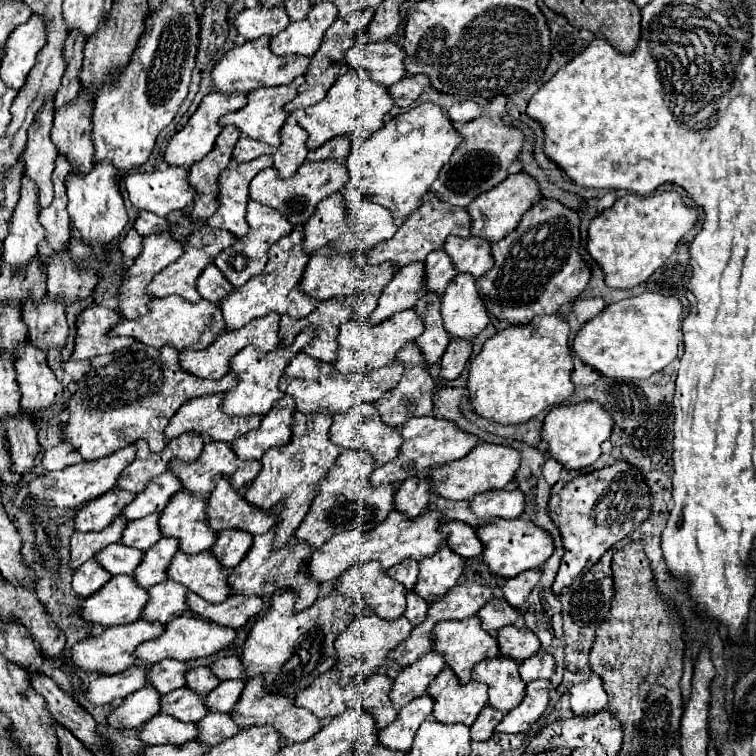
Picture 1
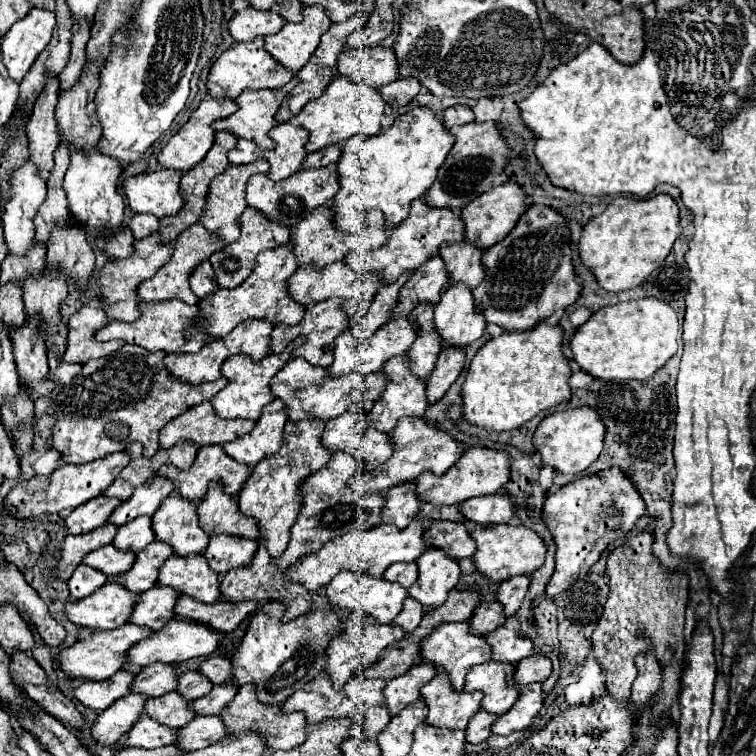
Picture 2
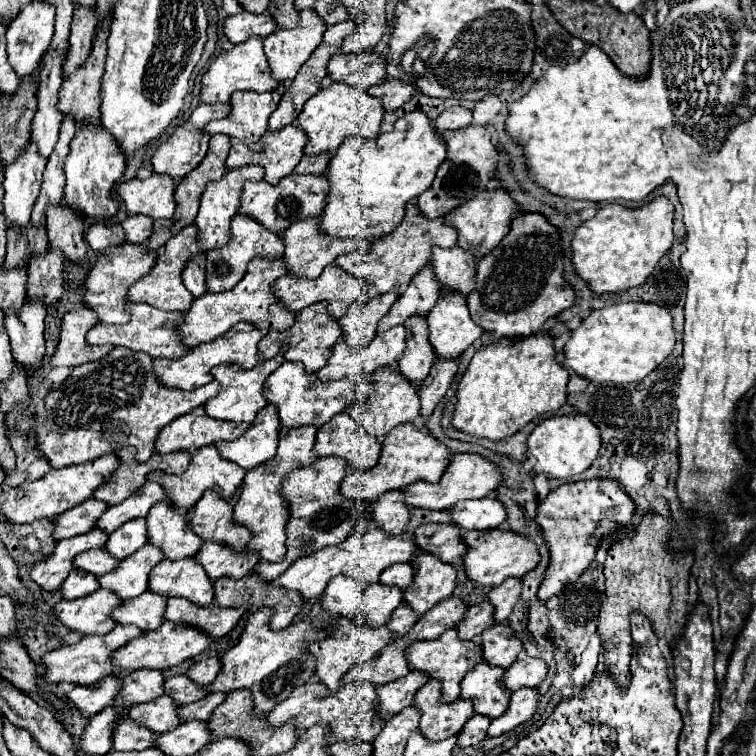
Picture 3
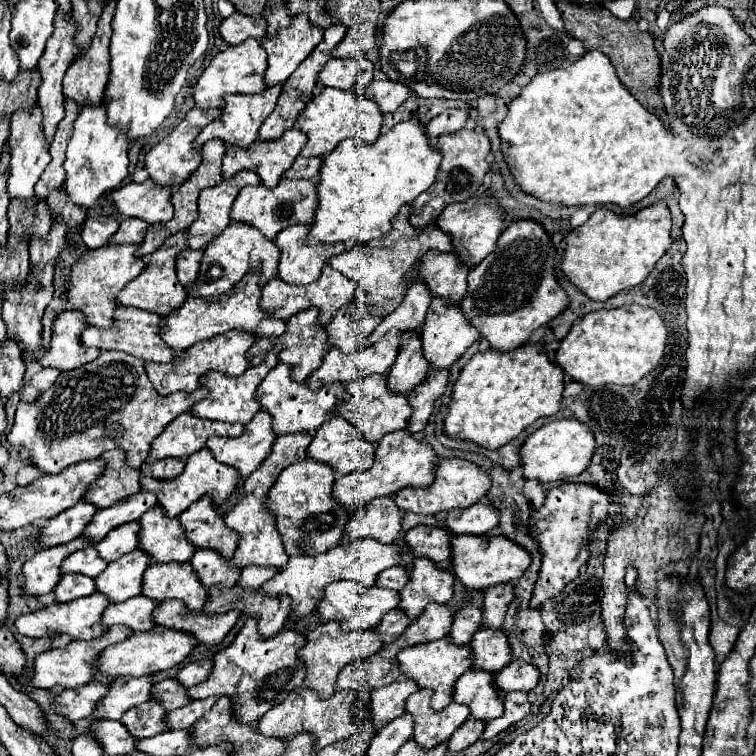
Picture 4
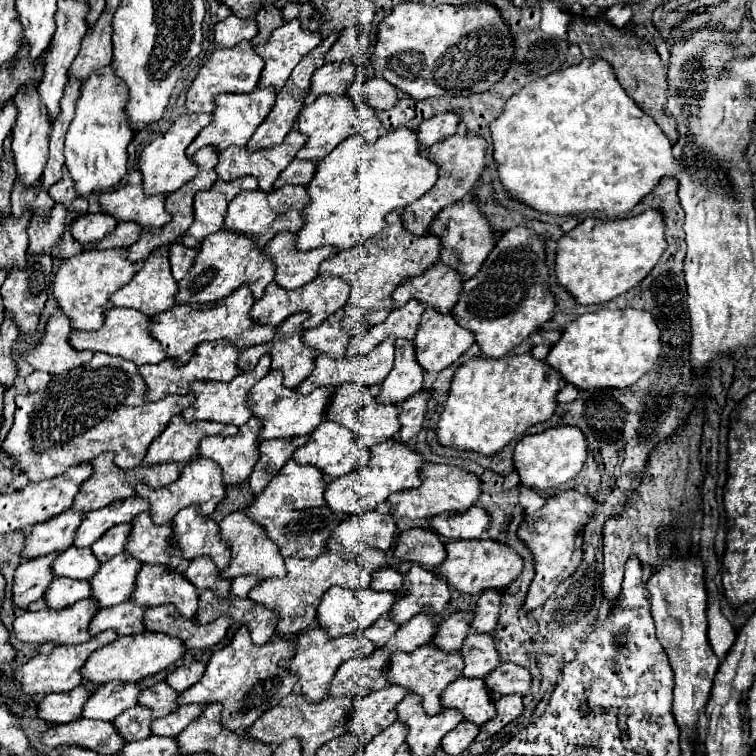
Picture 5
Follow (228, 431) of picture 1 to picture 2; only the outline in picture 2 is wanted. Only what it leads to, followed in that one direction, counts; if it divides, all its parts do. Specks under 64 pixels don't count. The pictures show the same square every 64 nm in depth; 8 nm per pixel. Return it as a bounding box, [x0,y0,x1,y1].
[160,400,248,448]

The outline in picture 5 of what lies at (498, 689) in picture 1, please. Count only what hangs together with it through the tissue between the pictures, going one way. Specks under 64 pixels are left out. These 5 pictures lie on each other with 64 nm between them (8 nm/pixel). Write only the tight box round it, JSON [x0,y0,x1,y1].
[442,676,496,726]

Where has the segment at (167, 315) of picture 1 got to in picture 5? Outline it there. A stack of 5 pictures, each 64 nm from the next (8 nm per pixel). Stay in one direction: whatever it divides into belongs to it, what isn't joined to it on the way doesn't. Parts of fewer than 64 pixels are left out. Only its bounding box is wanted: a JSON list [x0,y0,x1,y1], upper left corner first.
[70,308,166,364]

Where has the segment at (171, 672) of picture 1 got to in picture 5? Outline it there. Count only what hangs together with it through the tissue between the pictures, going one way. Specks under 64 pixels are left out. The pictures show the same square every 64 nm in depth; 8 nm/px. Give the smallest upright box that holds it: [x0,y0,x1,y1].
[82,684,140,720]

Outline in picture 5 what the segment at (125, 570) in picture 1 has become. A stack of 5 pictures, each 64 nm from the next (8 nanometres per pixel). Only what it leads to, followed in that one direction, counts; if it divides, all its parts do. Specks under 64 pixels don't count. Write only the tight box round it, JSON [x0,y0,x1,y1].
[52,548,100,580]

